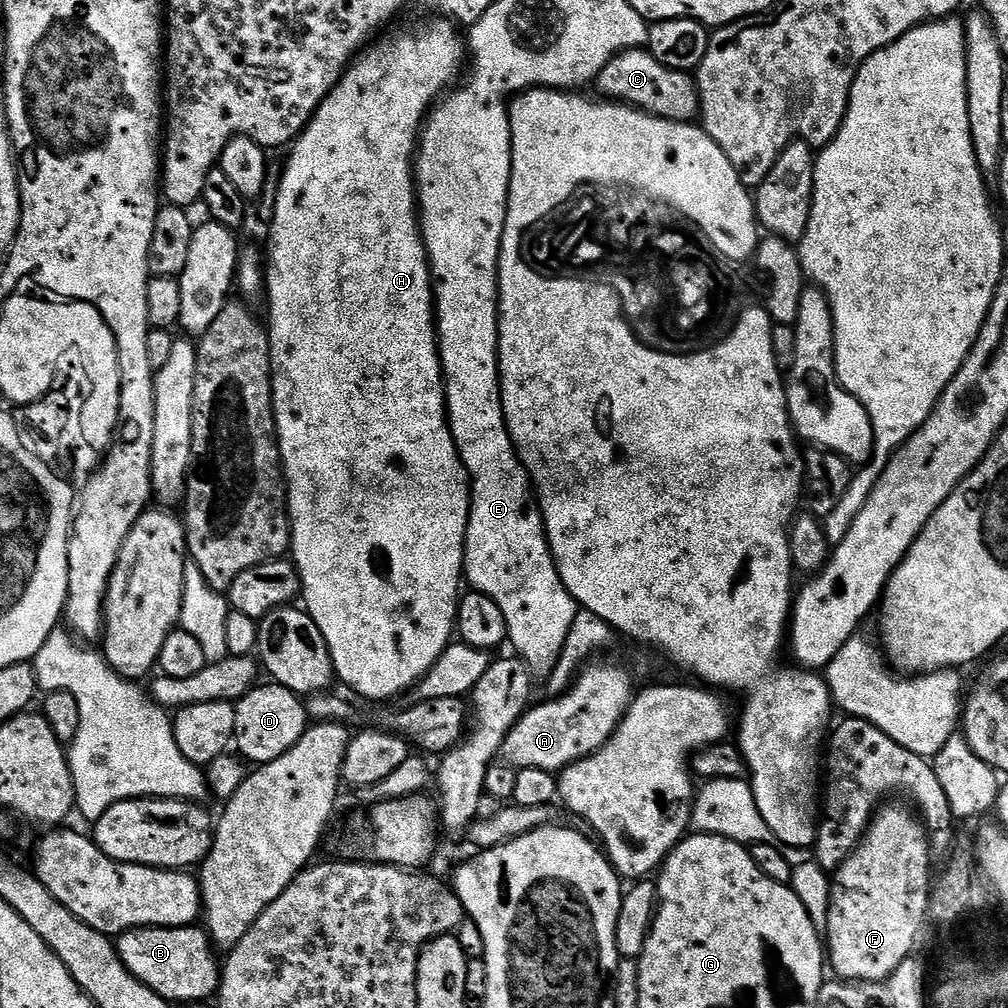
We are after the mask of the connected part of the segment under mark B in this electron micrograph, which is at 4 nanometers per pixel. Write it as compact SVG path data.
M203 927L132 928L120 933L115 946L126 970L173 1005L196 1004L219 993L222 964L216 961L217 949Z

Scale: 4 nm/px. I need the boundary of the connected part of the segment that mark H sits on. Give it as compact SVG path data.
M432 18L432 21L430 21L430 22L429 22L429 24L424 24L424 25L422 25L422 26L421 26L421 28L412 28L412 29L410 29L410 30L409 30L409 32L400 32L400 33L398 33L398 34L397 34L397 36L392 36L392 37L390 37L390 38L389 38L389 40L384 40L384 41L382 41L382 42L381 42L381 44L376 44L376 43L373 43L373 44L372 44L372 45L371 45L371 46L368 46L368 47L365 47L365 48L364 48L364 49L363 49L363 51L361 51L361 52L360 52L360 53L359 53L359 55L357 55L357 56L356 56L356 57L355 57L355 59L353 59L353 61L352 61L352 63L351 63L351 64L349 64L349 65L348 65L348 67L347 67L347 68L345 68L345 69L344 69L344 74L343 74L343 76L341 76L341 78L340 78L340 80L339 80L339 82L338 82L338 83L337 83L337 84L336 84L336 85L335 85L335 86L334 86L334 87L333 87L333 88L332 88L332 90L331 90L331 92L329 92L329 93L328 93L328 96L327 96L327 98L325 98L325 99L324 99L324 101L323 101L323 102L321 102L321 104L319 104L319 105L318 105L318 107L317 107L317 108L316 108L316 113L315 113L315 114L313 114L313 116L312 116L312 118L311 118L311 120L309 120L309 121L308 121L308 125L306 125L306 126L305 126L305 127L304 127L304 131L303 131L303 132L301 132L301 133L300 133L300 135L299 135L299 136L297 136L297 137L296 137L296 139L295 139L295 141L294 141L294 143L293 143L293 144L292 144L292 145L291 145L291 148L290 148L290 151L292 151L292 153L290 153L290 154L289 154L289 156L288 156L288 165L286 165L286 166L285 166L285 168L284 168L284 173L282 173L282 174L281 174L281 176L280 176L280 189L278 189L278 190L277 190L277 192L276 192L276 209L274 209L274 210L273 210L273 212L272 212L272 229L270 229L270 230L269 230L269 232L268 232L268 252L267 252L267 248L266 248L266 297L267 297L267 296L268 296L268 320L267 320L267 319L266 319L266 327L267 327L267 330L268 330L268 341L269 341L269 342L270 342L270 350L271 350L271 351L272 351L272 412L273 412L273 414L274 414L274 415L276 415L276 438L277 438L277 440L279 440L279 441L280 441L280 463L281 463L281 464L283 464L283 465L284 465L284 478L285 478L285 481L286 481L286 483L287 483L287 486L288 486L288 514L289 514L289 517L290 517L290 527L291 527L291 529L292 529L292 542L291 542L291 545L290 545L290 559L291 559L291 561L292 561L292 563L293 563L293 564L295 564L295 565L296 565L296 569L297 569L297 570L298 570L298 574L299 574L299 575L300 575L300 586L301 586L301 589L302 589L302 604L303 604L303 607L304 607L304 608L305 608L305 609L306 609L306 611L307 611L307 614L308 614L308 616L309 616L309 617L310 617L310 618L314 618L314 622L315 622L315 623L316 623L316 625L317 625L317 626L318 626L318 630L322 630L322 638L326 638L326 646L327 646L327 647L328 647L328 649L329 649L329 650L330 650L330 658L331 658L331 659L332 659L332 665L333 665L333 666L334 666L334 670L335 670L335 671L336 671L336 680L337 680L337 681L339 681L339 683L341 683L341 682L342 682L342 683L344 683L344 684L345 684L345 686L346 686L346 687L348 687L348 688L353 688L353 690L354 690L354 691L356 691L356 692L357 692L357 694L358 694L358 695L360 695L360 696L365 696L365 698L366 698L366 699L368 699L368 700L392 700L392 699L394 699L394 698L395 698L395 696L400 696L400 695L402 695L402 694L403 694L403 692L404 692L404 691L405 691L405 692L404 692L404 695L405 695L405 693L407 693L407 692L408 692L408 691L409 691L409 690L411 690L411 689L413 689L413 688L415 688L415 687L416 687L416 685L417 685L417 684L419 684L419 683L420 683L420 681L421 681L421 680L423 680L423 679L424 679L424 677L425 677L425 676L427 676L427 675L428 675L428 673L429 673L429 672L431 672L431 670L432 670L432 667L434 667L434 665L436 665L436 663L437 663L437 662L438 662L438 658L439 658L439 657L440 657L440 655L441 655L441 654L442 654L442 653L444 653L444 651L445 651L445 650L447 650L447 649L448 649L448 646L449 646L449 644L451 644L451 643L453 643L453 640L454 640L454 629L455 629L455 628L456 628L456 609L457 609L457 608L459 608L459 607L460 607L460 602L461 602L461 599L462 599L462 591L461 591L461 592L460 592L460 580L461 580L461 584L462 584L462 577L463 577L463 576L464 576L464 539L465 539L465 538L466 538L466 530L467 530L467 529L468 529L468 515L469 515L469 514L470 514L470 506L471 506L471 505L472 505L472 489L471 489L471 487L470 487L470 477L469 477L469 475L468 475L468 471L467 471L467 470L466 470L466 466L465 466L465 465L464 465L464 463L463 463L463 462L462 462L462 458L461 458L461 457L460 457L460 452L459 452L459 450L457 450L457 449L456 449L456 444L455 444L455 443L454 443L454 442L453 442L453 440L452 440L452 427L451 427L451 426L449 426L449 425L448 425L448 406L447 406L447 403L446 403L446 393L445 393L445 390L444 390L444 367L443 367L443 366L441 366L441 365L440 365L440 341L439 341L439 339L438 339L438 337L437 337L437 335L436 335L436 309L435 309L435 307L434 307L434 293L433 293L433 290L432 290L432 268L431 268L431 267L430 267L430 265L429 265L429 264L428 264L428 251L427 251L427 250L426 250L426 246L425 246L425 245L424 245L424 234L423 234L423 232L421 232L421 231L420 231L420 218L419 218L419 215L418 215L418 197L417 197L417 194L416 194L416 177L415 177L415 175L414 175L414 157L415 157L415 155L416 155L416 153L417 153L417 151L418 151L418 141L419 141L419 139L420 139L420 133L421 133L421 131L422 131L422 121L423 121L423 120L424 120L424 119L425 119L425 117L427 117L427 115L428 115L428 113L429 113L429 111L430 111L430 109L431 109L431 108L432 108L432 107L433 107L433 105L435 105L435 104L436 104L436 103L437 103L437 101L439 101L439 100L440 100L440 99L441 99L441 97L443 97L443 96L444 96L444 95L445 95L445 93L447 93L447 92L448 92L448 91L449 91L449 89L451 89L451 88L452 88L452 87L453 87L453 85L455 85L455 84L456 84L456 83L457 83L457 80L456 80L456 75L458 75L458 74L459 74L459 72L460 72L460 67L462 67L462 66L463 66L463 64L464 64L464 67L465 67L465 64L466 64L466 40L465 40L465 37L464 37L464 36L463 36L463 35L462 35L462 32L461 32L461 36L460 36L460 32L459 32L459 31L460 31L460 32L461 32L461 29L460 29L460 28L459 28L459 27L457 27L457 25L456 25L456 24L455 24L455 23L453 23L453 21L451 21L451 20L449 20L449 19L447 19L447 18Z

